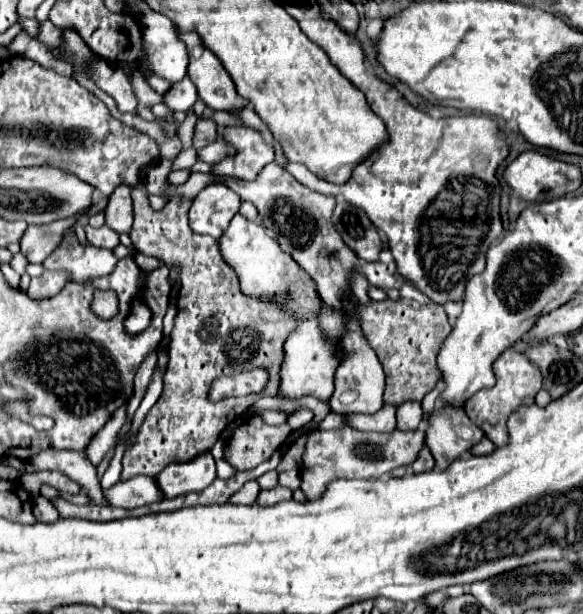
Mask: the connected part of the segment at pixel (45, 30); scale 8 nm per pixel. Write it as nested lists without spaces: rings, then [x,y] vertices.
[[[48,20],[38,24],[38,40],[42,40],[46,46],[56,46],[60,42],[60,30],[52,26]]]

